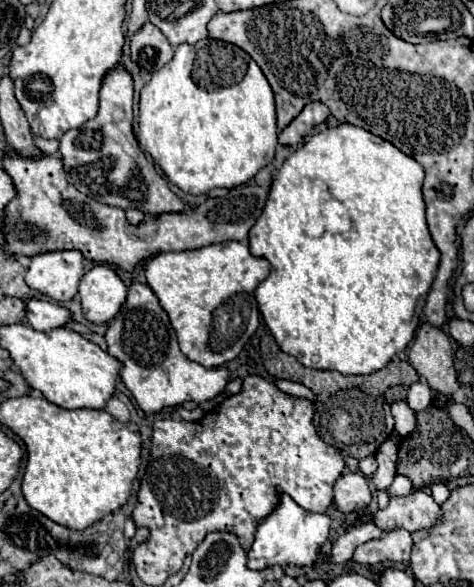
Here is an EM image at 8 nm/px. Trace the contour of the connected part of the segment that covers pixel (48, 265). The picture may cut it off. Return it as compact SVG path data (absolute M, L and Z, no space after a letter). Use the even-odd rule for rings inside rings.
M53 251L31 259L25 283L55 301L71 301L83 273L83 255L79 251Z

